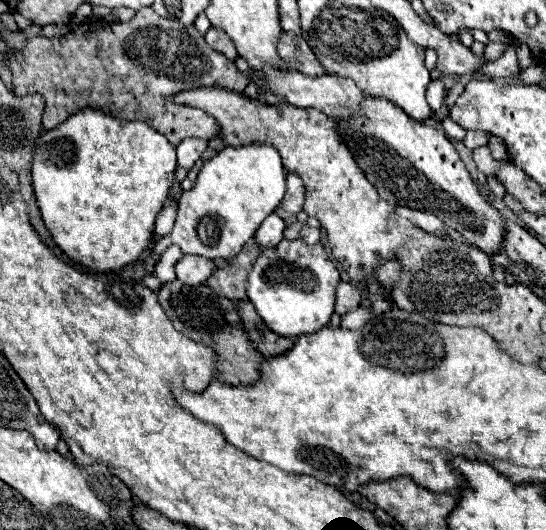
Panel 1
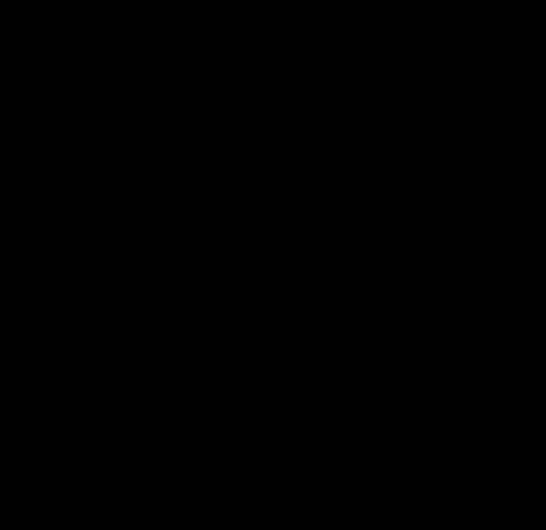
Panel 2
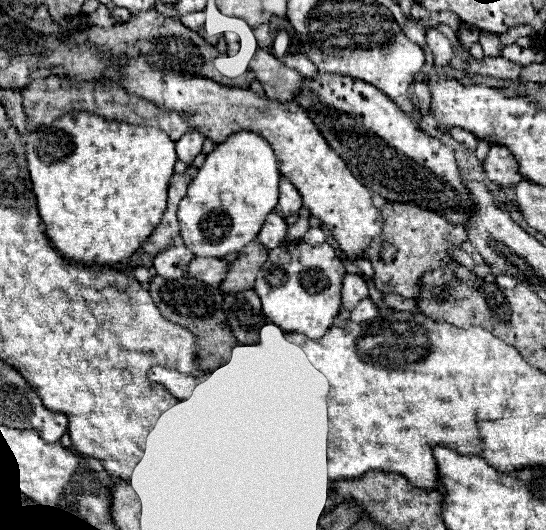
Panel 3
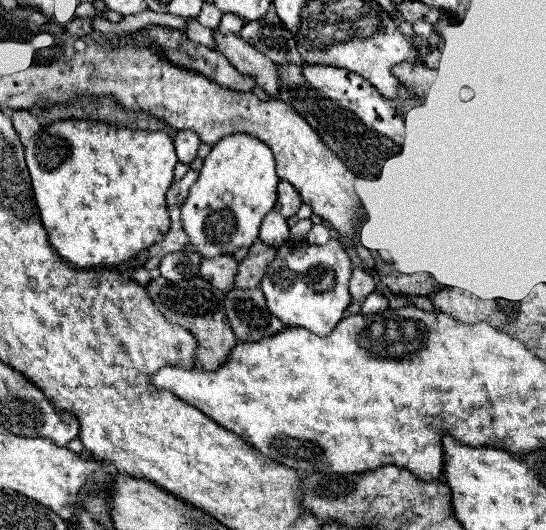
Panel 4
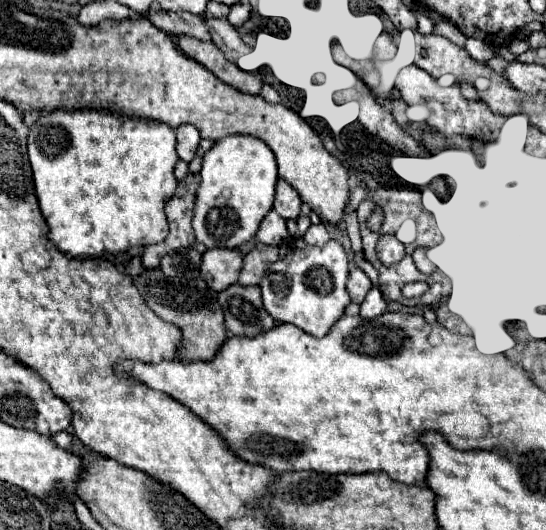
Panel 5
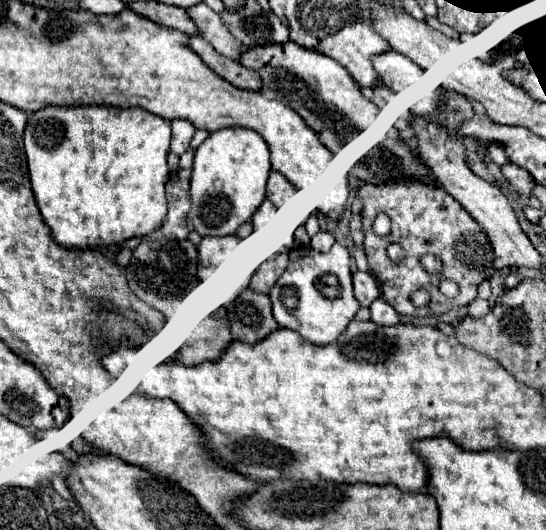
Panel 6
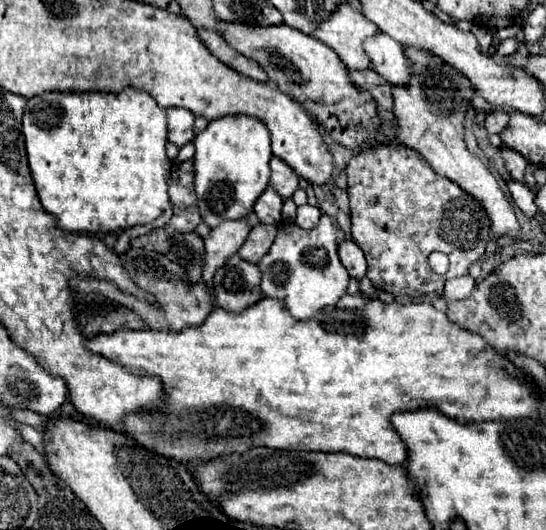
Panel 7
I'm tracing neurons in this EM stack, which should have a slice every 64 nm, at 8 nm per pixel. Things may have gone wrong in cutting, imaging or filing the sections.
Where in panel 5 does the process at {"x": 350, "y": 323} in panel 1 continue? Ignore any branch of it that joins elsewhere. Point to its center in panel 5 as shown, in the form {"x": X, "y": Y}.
{"x": 375, "y": 305}

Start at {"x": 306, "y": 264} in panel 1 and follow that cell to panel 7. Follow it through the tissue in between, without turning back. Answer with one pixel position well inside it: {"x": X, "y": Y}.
{"x": 303, "y": 269}

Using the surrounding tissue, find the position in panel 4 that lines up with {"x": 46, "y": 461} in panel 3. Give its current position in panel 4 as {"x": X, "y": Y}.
{"x": 57, "y": 469}

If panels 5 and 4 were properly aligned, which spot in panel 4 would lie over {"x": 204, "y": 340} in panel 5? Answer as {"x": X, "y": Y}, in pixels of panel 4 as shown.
{"x": 210, "y": 342}

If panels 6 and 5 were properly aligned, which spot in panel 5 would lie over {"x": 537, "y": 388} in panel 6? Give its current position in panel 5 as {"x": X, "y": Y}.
{"x": 530, "y": 380}

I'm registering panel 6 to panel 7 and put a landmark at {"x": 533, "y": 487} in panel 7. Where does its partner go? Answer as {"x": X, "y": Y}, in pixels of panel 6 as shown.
{"x": 544, "y": 508}

